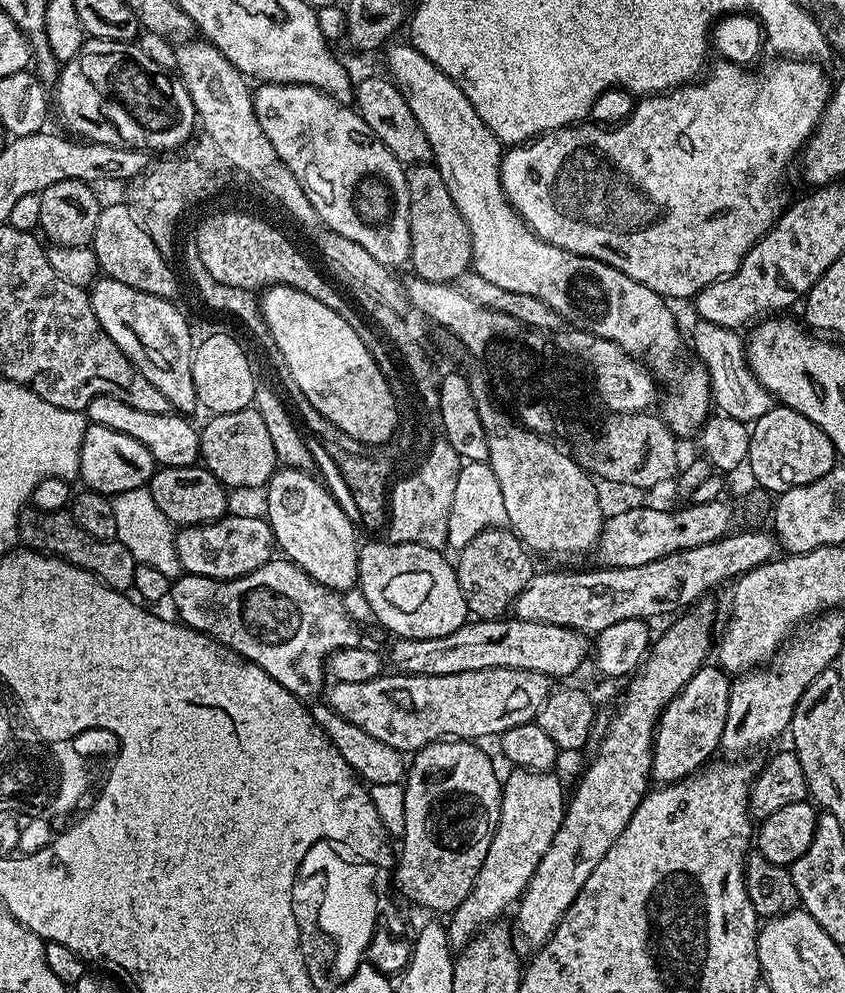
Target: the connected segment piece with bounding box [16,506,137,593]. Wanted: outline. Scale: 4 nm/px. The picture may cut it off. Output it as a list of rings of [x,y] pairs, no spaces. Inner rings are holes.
[[[31,506],[25,507],[16,524],[16,534],[23,547],[34,552],[45,552],[47,556],[59,556],[60,559],[94,574],[103,584],[114,590],[127,593],[132,588],[137,565],[134,554],[130,554],[130,550],[126,550],[120,540],[90,538],[86,530],[82,530],[82,526],[74,522],[71,511],[43,512]]]

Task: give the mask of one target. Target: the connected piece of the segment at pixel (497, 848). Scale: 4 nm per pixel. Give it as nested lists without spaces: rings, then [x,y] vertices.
[[[517,767],[511,771],[502,780],[498,826],[494,830],[494,838],[490,838],[490,850],[486,850],[482,870],[478,870],[478,878],[474,878],[470,894],[466,894],[464,901],[446,920],[448,942],[456,950],[465,948],[478,933],[489,924],[499,921],[503,917],[500,915],[519,901],[534,870],[538,870],[538,862],[542,862],[542,854],[550,850],[550,842],[554,842],[558,826],[562,826],[566,792],[564,796],[564,788],[556,777],[557,773],[529,772],[526,768]]]

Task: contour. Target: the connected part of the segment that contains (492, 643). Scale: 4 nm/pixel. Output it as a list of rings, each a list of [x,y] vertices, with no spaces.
[[[515,618],[498,620],[477,620],[465,622],[454,634],[446,634],[442,638],[426,638],[425,640],[391,641],[393,644],[386,652],[386,660],[393,664],[395,671],[409,676],[441,676],[442,674],[462,674],[470,670],[486,670],[487,668],[521,668],[534,670],[538,674],[546,674],[549,678],[556,676],[572,676],[590,656],[590,640],[585,633],[566,626],[550,626],[546,622],[526,622]]]

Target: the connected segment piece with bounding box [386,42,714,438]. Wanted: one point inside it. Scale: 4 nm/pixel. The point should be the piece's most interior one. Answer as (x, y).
(608, 304)

